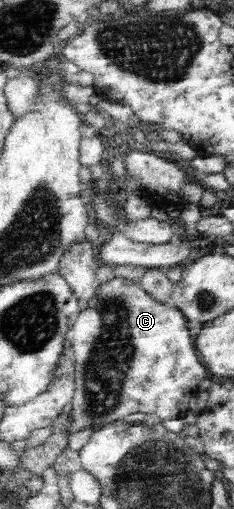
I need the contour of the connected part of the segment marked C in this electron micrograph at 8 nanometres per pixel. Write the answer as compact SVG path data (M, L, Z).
M111 277L109 281L100 283L97 287L97 291L88 299L87 303L83 303L81 311L78 313L75 323L72 324L70 332L70 349L71 356L73 358L73 364L75 368L75 383L76 390L71 401L71 416L73 416L73 422L70 428L69 435L83 430L86 427L97 429L103 427L103 425L109 425L113 421L123 420L123 417L131 415L131 413L156 413L162 421L167 419L182 418L189 410L189 401L198 390L201 389L201 379L210 377L207 371L207 366L203 364L200 356L195 349L195 343L193 343L193 337L189 333L189 327L187 327L188 319L185 314L172 302L161 302L161 300L155 299L154 295L148 293L143 287L140 281L134 281L127 277Z

